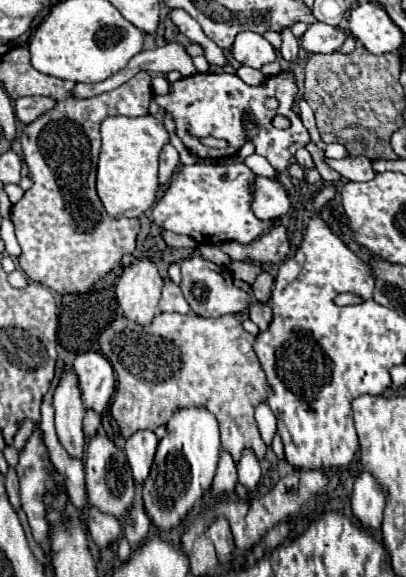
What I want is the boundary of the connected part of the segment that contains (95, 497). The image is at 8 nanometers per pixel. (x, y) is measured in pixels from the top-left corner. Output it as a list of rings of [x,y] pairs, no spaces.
[[[95,435],[87,443],[87,451],[85,451],[85,485],[87,485],[89,503],[93,507],[97,507],[99,511],[103,511],[103,513],[115,515],[117,519],[123,517],[123,513],[133,503],[135,483],[133,483],[131,469],[127,465],[125,453],[121,449],[117,449],[117,445],[105,435]]]

